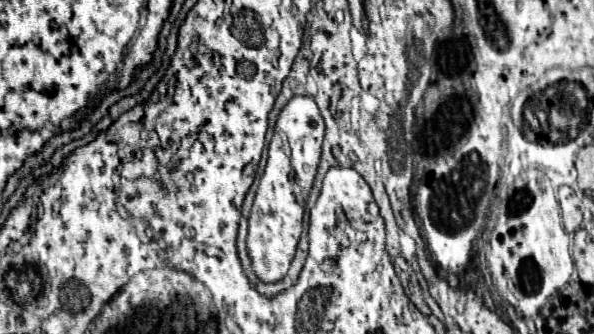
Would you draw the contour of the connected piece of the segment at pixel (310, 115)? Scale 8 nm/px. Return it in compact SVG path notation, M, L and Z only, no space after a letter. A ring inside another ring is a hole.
M293 97L277 119L277 127L268 147L267 167L249 213L247 251L253 273L261 283L281 281L295 257L303 229L303 213L321 157L325 123L311 97ZM283 140L289 149L283 149Z

